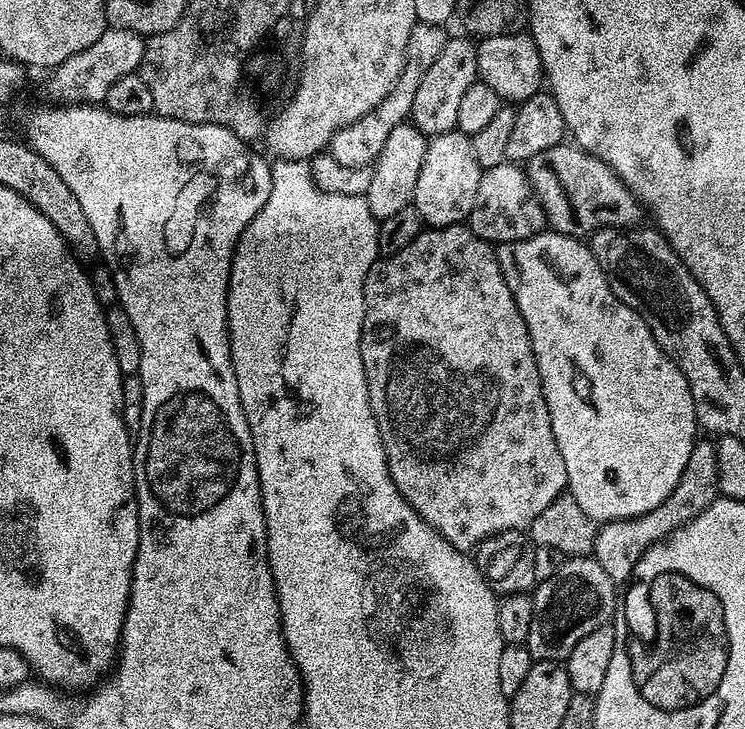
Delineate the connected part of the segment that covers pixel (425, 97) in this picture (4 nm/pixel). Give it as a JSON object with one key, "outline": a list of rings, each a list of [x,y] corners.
{"outline":[[[449,38],[442,54],[438,54],[438,59],[434,61],[434,66],[430,66],[430,70],[422,74],[422,82],[418,82],[410,122],[424,136],[431,138],[453,131],[458,122],[458,109],[462,98],[466,95],[466,90],[470,90],[470,86],[477,83],[476,44],[471,39],[468,40]]]}

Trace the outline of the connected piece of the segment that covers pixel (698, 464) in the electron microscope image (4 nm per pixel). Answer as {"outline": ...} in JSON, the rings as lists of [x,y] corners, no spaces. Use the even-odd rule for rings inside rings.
{"outline":[[[697,439],[690,450],[690,458],[686,462],[686,470],[682,470],[682,478],[678,486],[654,510],[650,510],[641,516],[626,518],[625,520],[609,520],[601,523],[596,530],[594,546],[591,555],[610,574],[610,578],[617,586],[624,586],[631,581],[634,566],[661,540],[667,540],[672,533],[684,527],[706,506],[717,503],[720,487],[718,486],[718,458],[716,446],[711,439]],[[709,440],[709,441],[708,441]]]}

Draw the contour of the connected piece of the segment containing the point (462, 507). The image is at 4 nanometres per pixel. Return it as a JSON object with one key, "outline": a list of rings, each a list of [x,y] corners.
{"outline":[[[463,223],[451,224],[445,228],[425,227],[398,254],[380,256],[370,266],[364,283],[364,321],[360,335],[362,366],[366,370],[366,382],[370,394],[370,410],[382,438],[388,469],[392,481],[406,498],[406,502],[420,515],[428,525],[450,546],[460,552],[471,553],[479,549],[480,543],[496,536],[500,532],[526,530],[554,502],[554,498],[565,495],[568,487],[566,462],[562,462],[562,453],[558,451],[558,442],[554,442],[554,430],[550,426],[550,410],[542,394],[542,382],[538,374],[538,362],[526,330],[526,322],[516,305],[514,294],[502,274],[502,266],[496,257],[496,248],[487,240],[478,238]]]}

